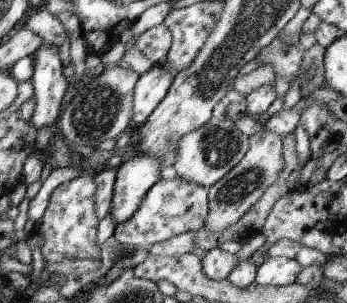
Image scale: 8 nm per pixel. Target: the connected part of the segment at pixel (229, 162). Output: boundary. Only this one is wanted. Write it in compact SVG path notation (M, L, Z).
M233 120L204 123L202 127L182 135L176 145L176 157L173 158L174 170L182 181L196 183L208 189L220 177L224 177L248 151L248 136L236 128Z

